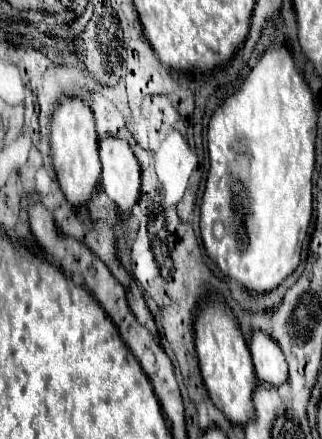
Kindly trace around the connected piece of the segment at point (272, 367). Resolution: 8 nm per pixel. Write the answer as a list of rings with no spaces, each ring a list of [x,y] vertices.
[[[259,329],[253,331],[249,349],[251,349],[257,379],[271,383],[275,387],[281,387],[287,381],[287,363],[281,347],[277,347],[271,335]]]

